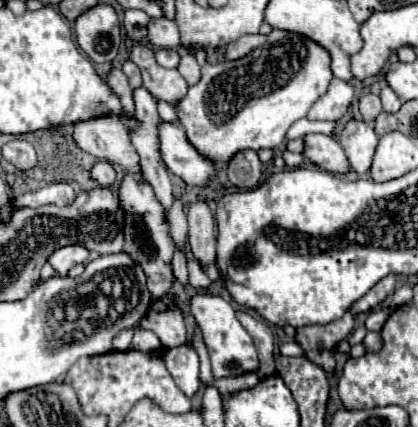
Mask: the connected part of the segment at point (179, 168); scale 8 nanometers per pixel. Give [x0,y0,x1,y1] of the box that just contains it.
[159,124,217,186]

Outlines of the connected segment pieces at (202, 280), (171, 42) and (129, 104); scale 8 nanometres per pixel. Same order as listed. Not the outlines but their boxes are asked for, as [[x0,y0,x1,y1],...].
[[187,260,211,290],[147,18,181,48],[107,68,135,118]]

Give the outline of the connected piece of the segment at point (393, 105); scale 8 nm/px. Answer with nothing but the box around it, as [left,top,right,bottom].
[379,86,401,112]

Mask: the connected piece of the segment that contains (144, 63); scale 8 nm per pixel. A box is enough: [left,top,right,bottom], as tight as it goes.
[129,44,187,106]

